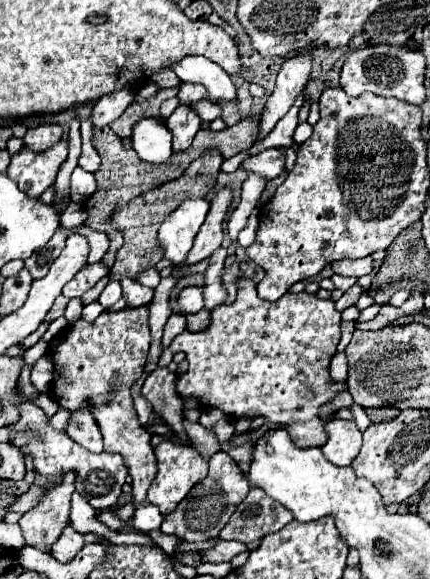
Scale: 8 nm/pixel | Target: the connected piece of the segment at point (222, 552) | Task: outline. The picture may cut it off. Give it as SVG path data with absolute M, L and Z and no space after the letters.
M219 540L211 550L205 550L205 556L201 560L203 562L229 562L233 556L241 552L247 552L247 546L243 542Z

